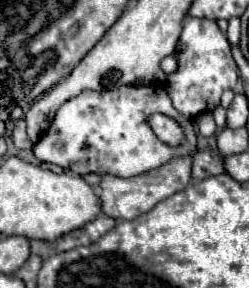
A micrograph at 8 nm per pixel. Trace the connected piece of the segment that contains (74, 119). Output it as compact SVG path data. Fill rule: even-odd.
M120 85L104 91L84 91L80 95L66 101L56 119L52 119L48 131L34 145L34 155L40 161L58 165L62 169L74 171L78 175L96 173L96 175L116 175L122 179L136 177L148 173L156 167L162 167L170 159L194 155L198 145L196 129L190 119L186 119L180 111L174 109L168 91L164 85ZM154 113L164 113L176 119L186 133L186 143L178 147L164 145L158 137L154 137L148 117Z

